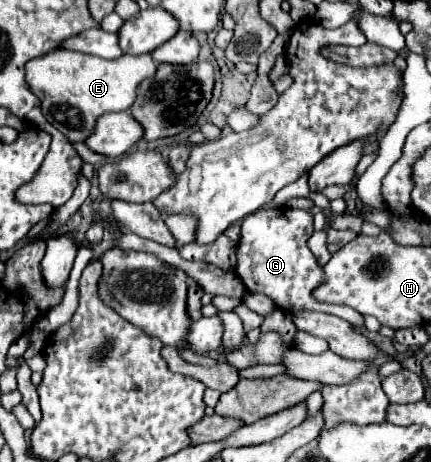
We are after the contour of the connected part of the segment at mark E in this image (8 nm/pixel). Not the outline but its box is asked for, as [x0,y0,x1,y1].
[27,49,157,143]

